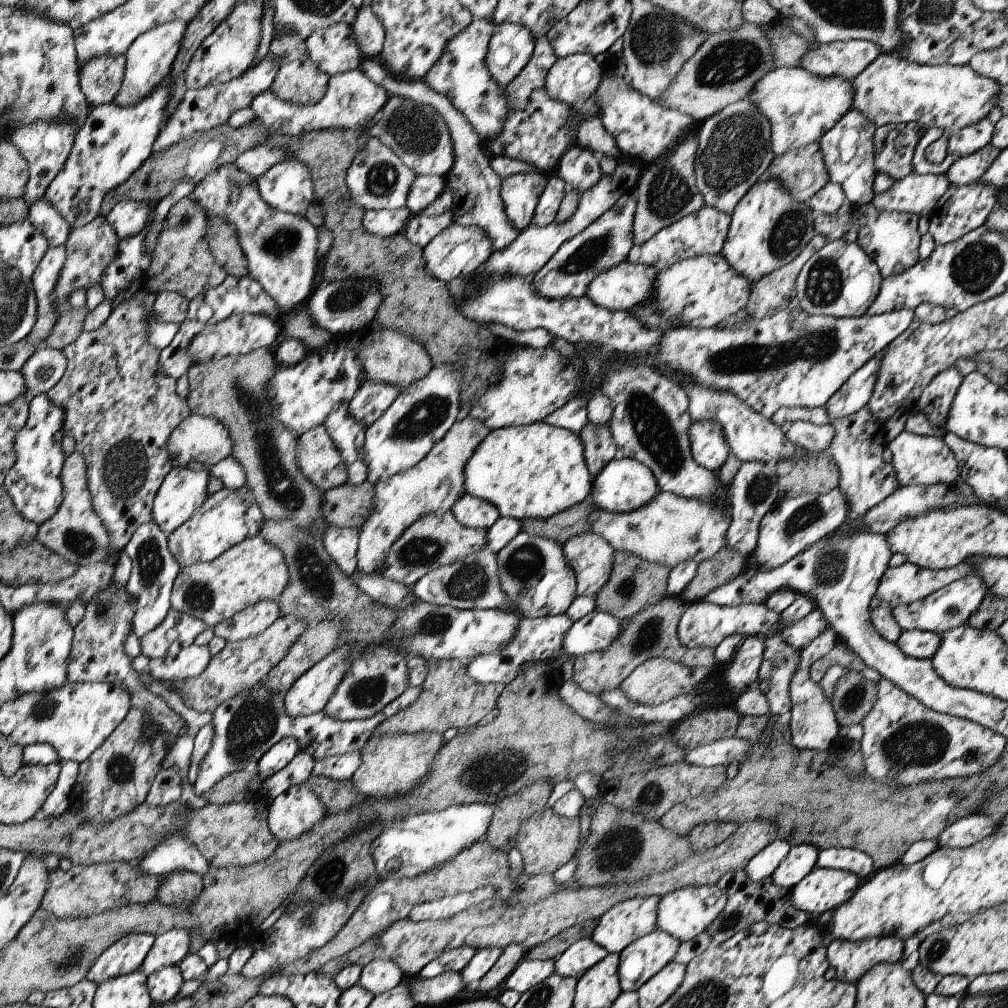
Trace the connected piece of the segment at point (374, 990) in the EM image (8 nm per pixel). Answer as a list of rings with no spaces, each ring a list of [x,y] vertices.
[[[379,956],[362,968],[357,984],[374,995],[392,990],[408,978],[396,962]]]

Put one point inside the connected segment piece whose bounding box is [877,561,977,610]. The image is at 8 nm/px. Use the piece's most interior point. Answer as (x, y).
(907, 583)

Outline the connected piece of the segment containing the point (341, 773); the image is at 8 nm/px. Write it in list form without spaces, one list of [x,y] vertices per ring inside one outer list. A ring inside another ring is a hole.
[[[356,750],[356,752],[331,756],[324,760],[315,760],[312,775],[328,776],[338,781],[350,780],[360,764],[362,764],[362,756],[360,756],[360,751]]]

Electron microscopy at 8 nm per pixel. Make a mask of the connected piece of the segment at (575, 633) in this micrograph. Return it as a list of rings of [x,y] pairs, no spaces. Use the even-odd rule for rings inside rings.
[[[594,610],[574,621],[562,640],[562,650],[574,657],[606,650],[618,634],[622,634],[622,621],[613,614]]]

